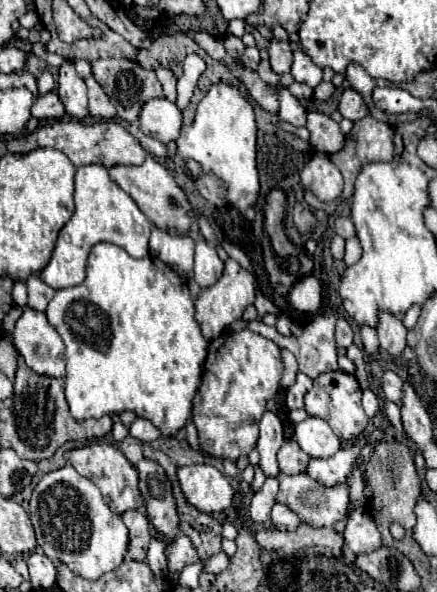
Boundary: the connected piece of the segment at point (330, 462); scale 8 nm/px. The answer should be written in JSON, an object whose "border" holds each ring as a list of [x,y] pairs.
{"border":[[[361,435],[354,441],[350,449],[340,449],[332,457],[326,457],[326,459],[310,457],[306,473],[324,485],[334,485],[338,481],[344,481],[348,477],[348,473],[352,471],[352,465],[358,459],[365,444],[367,444],[367,440]]]}

